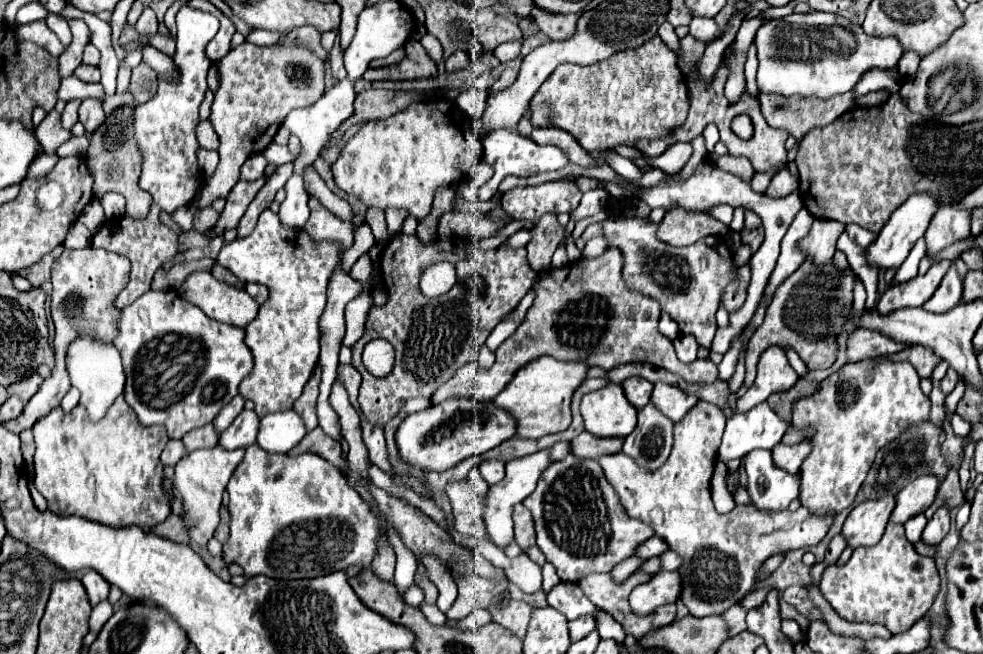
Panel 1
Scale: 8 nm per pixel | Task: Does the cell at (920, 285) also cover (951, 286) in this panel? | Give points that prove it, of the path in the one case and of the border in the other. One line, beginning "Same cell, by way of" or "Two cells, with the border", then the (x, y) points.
Two cells, with the border (923, 307), (927, 300), (937, 291), (945, 274), (951, 269), (952, 265)

